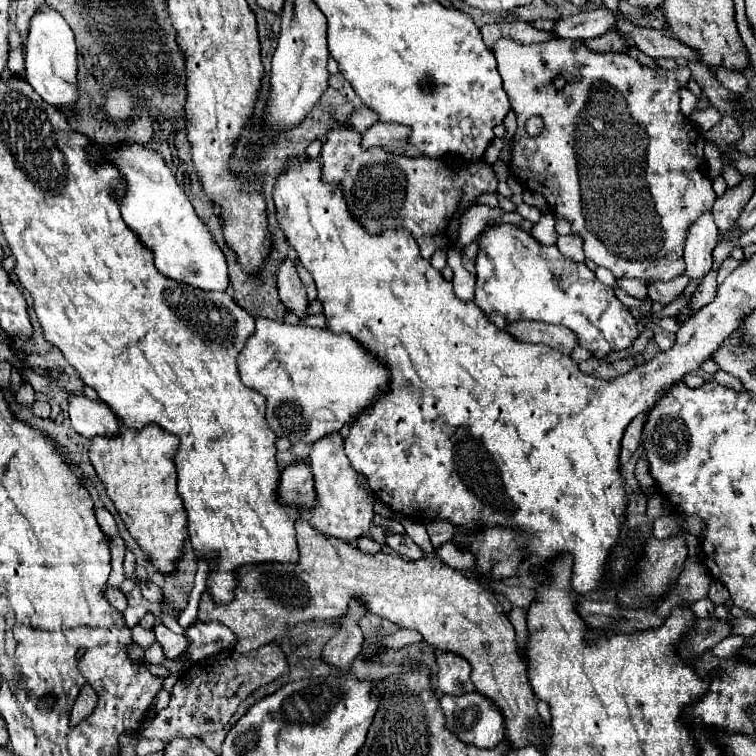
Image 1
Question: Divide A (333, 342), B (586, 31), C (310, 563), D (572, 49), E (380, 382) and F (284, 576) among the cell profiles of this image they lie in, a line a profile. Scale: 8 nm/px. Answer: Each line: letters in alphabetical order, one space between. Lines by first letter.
A E
B
C F
D

